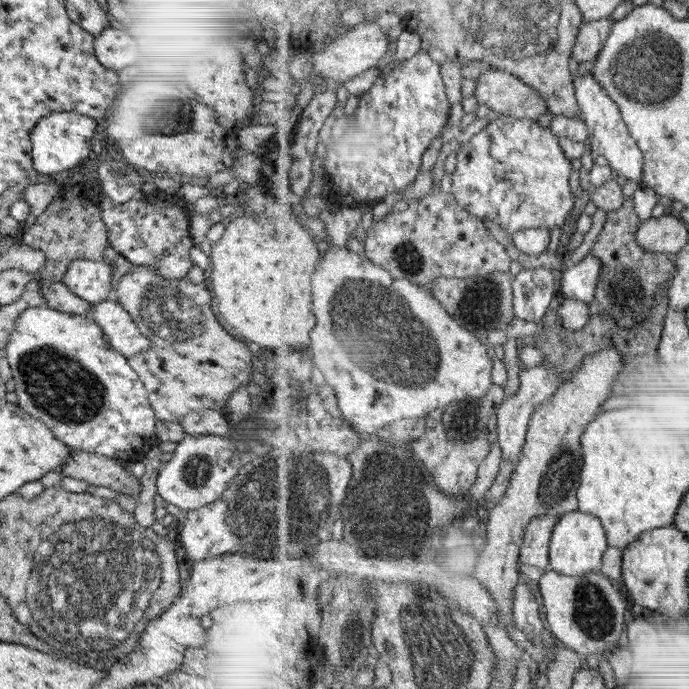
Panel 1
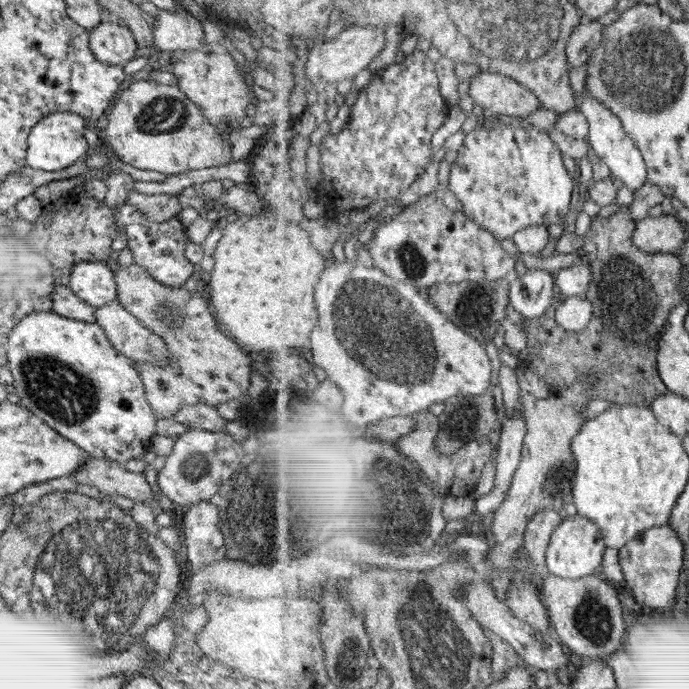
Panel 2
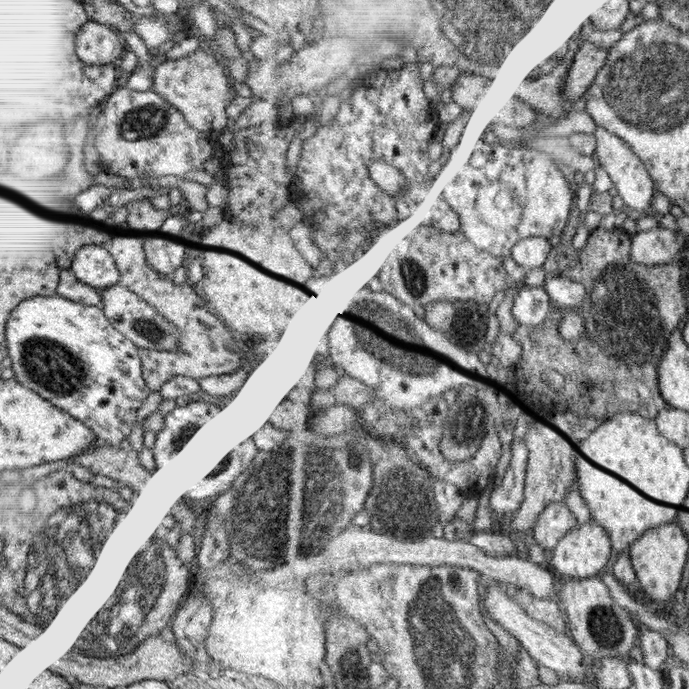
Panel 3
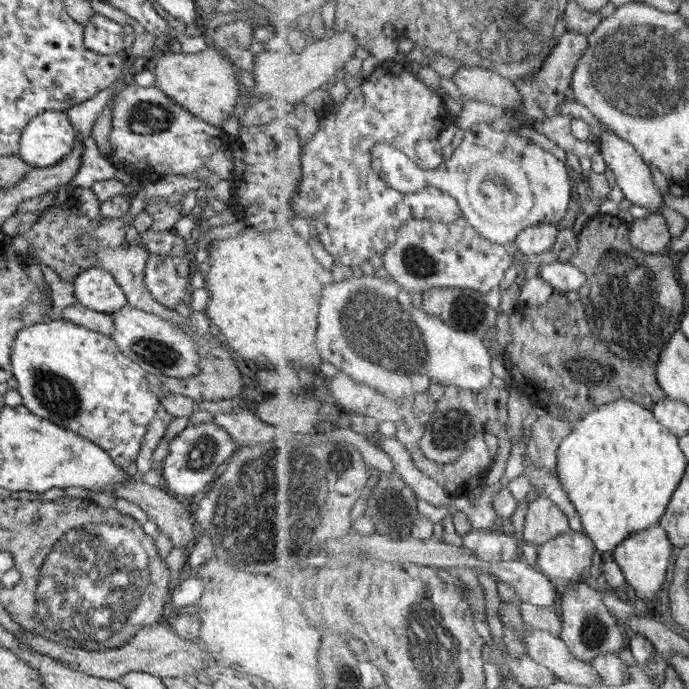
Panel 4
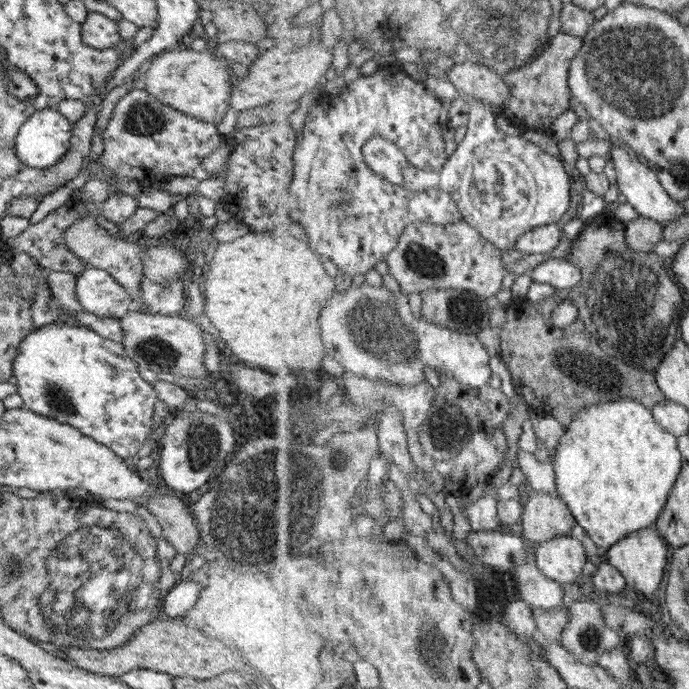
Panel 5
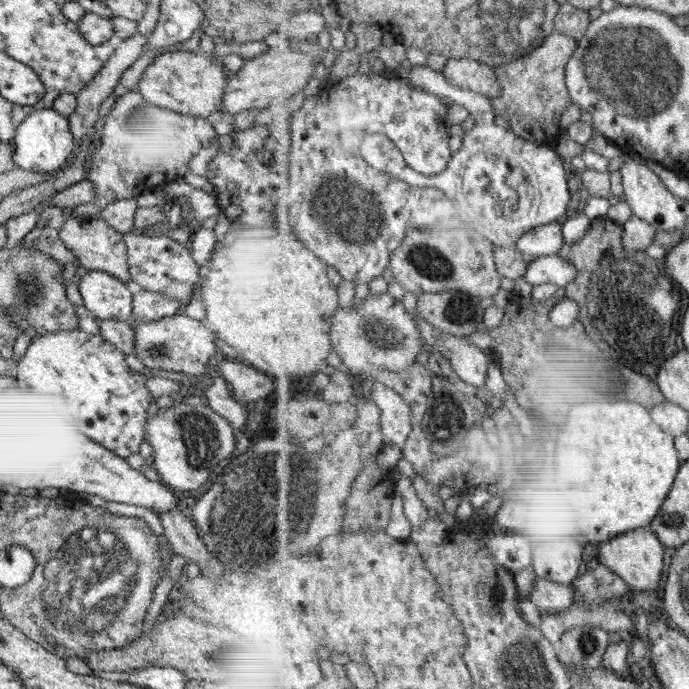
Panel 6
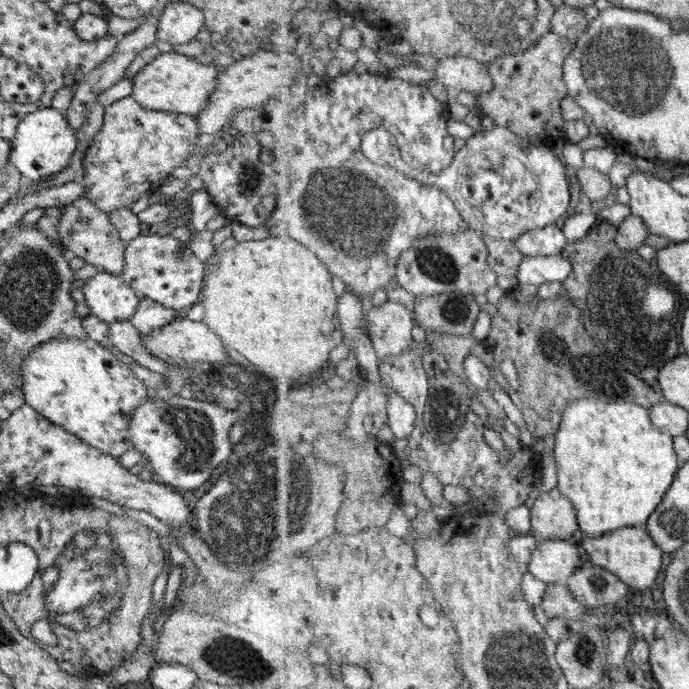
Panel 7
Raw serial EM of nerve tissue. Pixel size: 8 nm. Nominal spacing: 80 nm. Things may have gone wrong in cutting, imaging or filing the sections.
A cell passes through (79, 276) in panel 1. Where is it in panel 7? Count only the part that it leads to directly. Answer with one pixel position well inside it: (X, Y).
(108, 296)

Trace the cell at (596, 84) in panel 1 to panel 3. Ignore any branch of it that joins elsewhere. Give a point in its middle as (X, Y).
(630, 175)

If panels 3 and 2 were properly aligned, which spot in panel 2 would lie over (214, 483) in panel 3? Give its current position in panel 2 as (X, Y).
(198, 483)

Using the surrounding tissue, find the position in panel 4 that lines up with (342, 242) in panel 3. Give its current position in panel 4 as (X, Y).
(355, 239)

